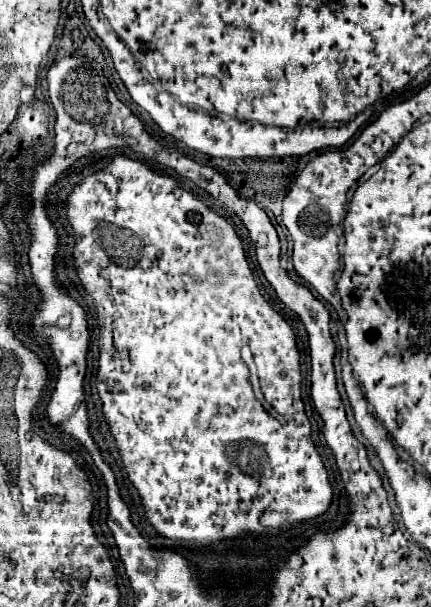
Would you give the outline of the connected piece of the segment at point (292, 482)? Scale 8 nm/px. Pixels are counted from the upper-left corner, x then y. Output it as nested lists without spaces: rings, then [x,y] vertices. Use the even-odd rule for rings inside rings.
[[[116,155],[114,161],[104,171],[98,171],[82,179],[80,185],[68,195],[66,211],[68,211],[68,221],[72,223],[74,235],[76,235],[74,257],[76,257],[80,281],[86,287],[86,291],[94,297],[98,313],[104,313],[104,299],[108,299],[106,315],[114,319],[112,343],[100,345],[100,367],[98,367],[98,377],[96,377],[98,379],[96,389],[104,403],[104,415],[112,427],[112,435],[116,437],[124,469],[142,497],[148,523],[152,523],[160,535],[166,535],[174,541],[198,541],[200,545],[206,547],[218,539],[238,537],[244,531],[258,531],[258,521],[264,511],[286,511],[286,521],[292,525],[298,521],[322,515],[332,501],[332,487],[330,487],[324,463],[312,443],[310,421],[304,413],[304,403],[300,399],[302,377],[300,377],[300,355],[296,349],[296,337],[294,337],[292,327],[284,321],[284,317],[276,313],[260,295],[258,285],[252,279],[246,255],[244,255],[244,245],[234,233],[232,225],[224,217],[210,211],[202,201],[194,199],[188,191],[182,191],[182,189],[178,191],[178,185],[173,177],[158,175],[144,163],[124,157],[124,155]],[[108,185],[120,185],[120,191],[116,197],[110,195]],[[245,344],[250,347],[254,363],[256,363],[260,387],[264,393],[264,403],[256,399],[252,383],[250,383],[248,365],[240,357],[240,349]]]

